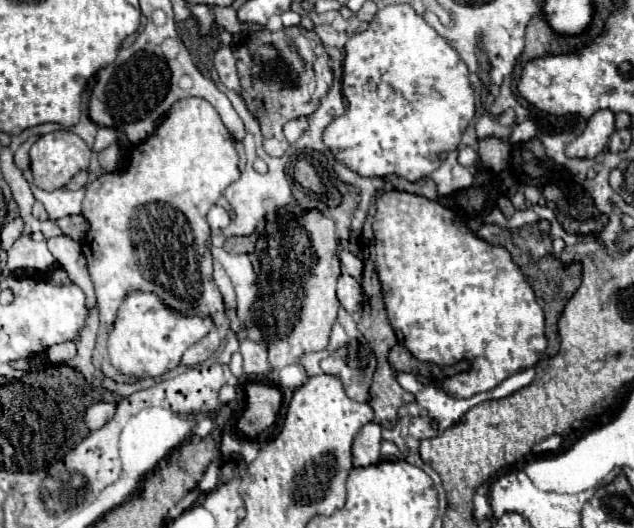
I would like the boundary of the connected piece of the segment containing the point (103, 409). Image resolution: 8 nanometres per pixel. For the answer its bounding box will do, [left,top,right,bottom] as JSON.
[85,402,115,430]

